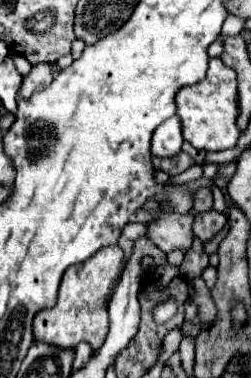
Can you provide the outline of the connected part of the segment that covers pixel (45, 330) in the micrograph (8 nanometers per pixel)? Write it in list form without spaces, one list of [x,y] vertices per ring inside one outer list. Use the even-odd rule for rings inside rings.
[[[120,246],[102,248],[94,256],[90,256],[84,264],[70,266],[64,272],[56,306],[36,314],[34,338],[64,348],[74,348],[80,342],[88,342],[92,344],[94,350],[98,350],[108,334],[108,300],[122,270],[124,270],[124,250]]]

